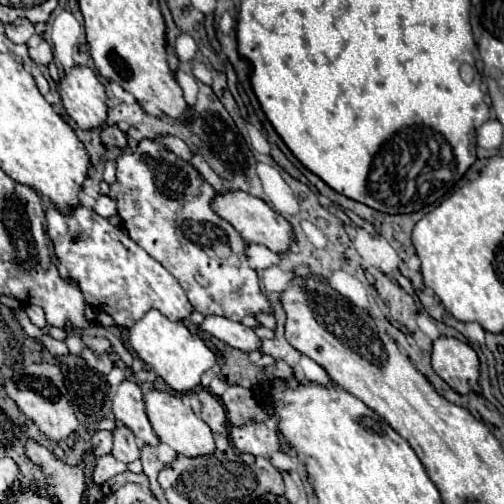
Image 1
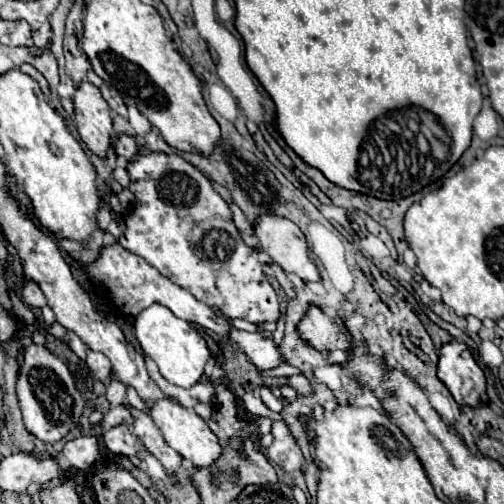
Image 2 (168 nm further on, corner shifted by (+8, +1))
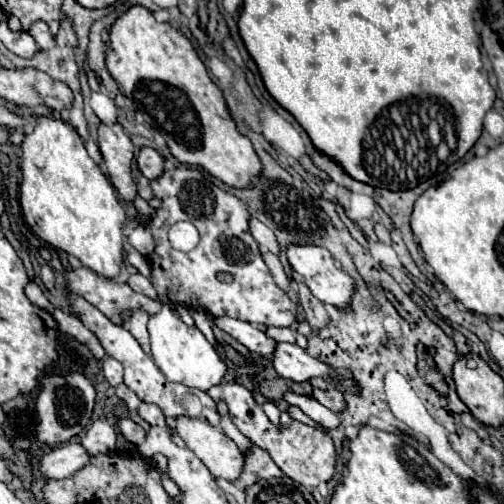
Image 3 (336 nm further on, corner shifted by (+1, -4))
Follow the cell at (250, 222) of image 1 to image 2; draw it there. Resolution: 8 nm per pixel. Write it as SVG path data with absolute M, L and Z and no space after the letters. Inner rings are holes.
M262 215L260 219L256 219L254 223L254 231L256 237L260 239L258 249L268 249L270 257L288 273L294 273L296 277L300 277L304 283L310 281L320 281L320 271L314 265L314 259L310 259L310 249L308 249L308 241L306 235L300 231L300 227L288 219L276 217L276 215Z

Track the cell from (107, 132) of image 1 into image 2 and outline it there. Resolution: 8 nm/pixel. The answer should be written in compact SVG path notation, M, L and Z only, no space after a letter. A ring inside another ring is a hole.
M118 135L116 143L114 143L114 149L116 149L116 153L122 155L126 161L132 161L132 159L138 155L136 139L130 137L130 135Z

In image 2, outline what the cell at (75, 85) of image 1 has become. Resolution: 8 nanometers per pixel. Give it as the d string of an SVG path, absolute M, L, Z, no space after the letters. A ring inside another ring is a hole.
M82 83L74 93L74 111L76 111L76 127L86 143L86 147L106 159L106 151L114 141L112 117L108 103L102 99L100 91L92 83Z

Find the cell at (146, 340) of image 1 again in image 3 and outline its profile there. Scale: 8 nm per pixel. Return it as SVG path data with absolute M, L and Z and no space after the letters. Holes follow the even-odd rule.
M163 306L157 314L149 316L147 330L151 336L151 356L169 382L179 382L189 388L207 390L223 380L227 368L215 352L215 348L195 326L187 326L169 306Z

